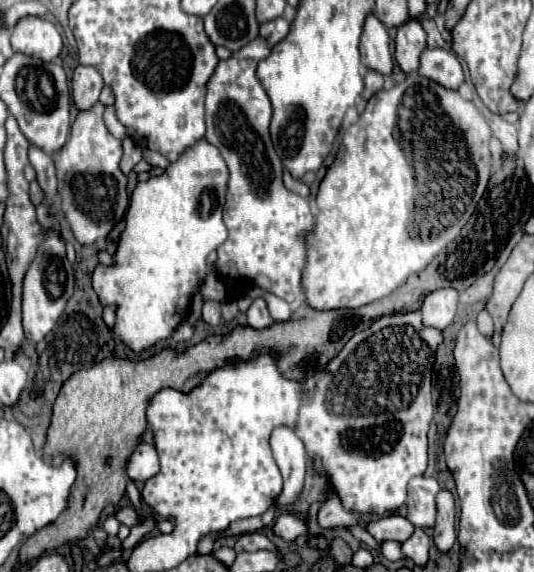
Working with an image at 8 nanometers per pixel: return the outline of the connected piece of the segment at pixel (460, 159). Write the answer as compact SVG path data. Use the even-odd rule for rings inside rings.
M417 72L407 74L407 80L395 84L391 90L377 92L367 102L359 120L345 130L335 162L329 166L317 192L315 202L319 214L315 216L313 232L309 232L305 272L301 272L301 288L307 304L317 310L356 310L389 296L411 274L421 272L459 234L475 212L489 182L489 138L491 130L473 102L463 100L457 92ZM415 196L419 198L419 218L411 222Z

